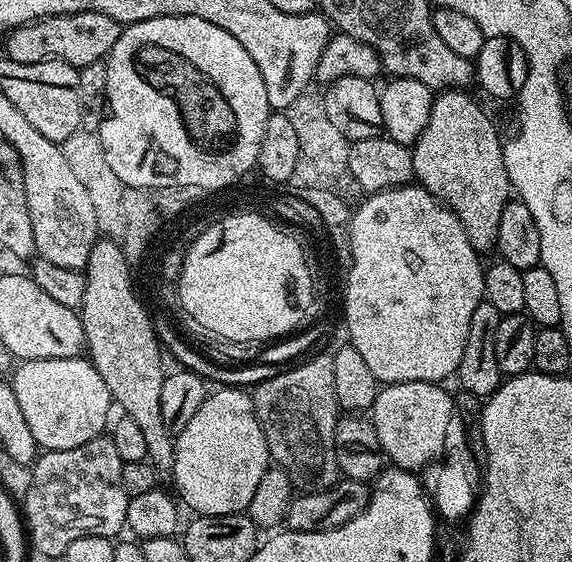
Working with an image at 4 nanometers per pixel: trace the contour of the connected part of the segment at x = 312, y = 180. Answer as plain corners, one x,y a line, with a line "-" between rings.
308,89
296,97
292,107
287,110
289,118
294,124
295,135
298,136
301,163
295,165
292,176
292,188
301,186
313,187
328,184
329,179
344,174
349,161
350,141
341,131
336,130
334,123
327,116
324,98
320,92

